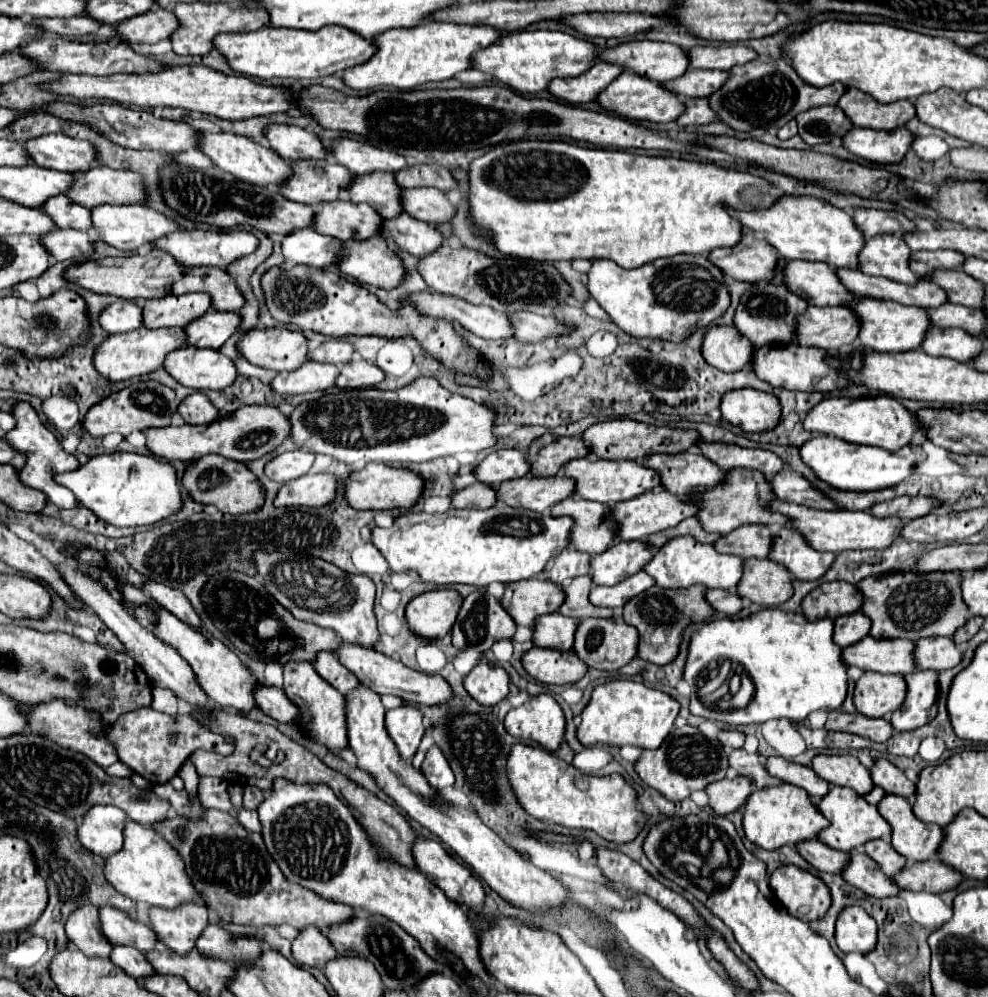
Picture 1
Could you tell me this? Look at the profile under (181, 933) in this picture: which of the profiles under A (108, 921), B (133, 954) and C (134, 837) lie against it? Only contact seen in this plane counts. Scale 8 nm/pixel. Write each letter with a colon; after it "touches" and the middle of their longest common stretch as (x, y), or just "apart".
A: touches (155, 934)
B: apart
C: touches (174, 906)

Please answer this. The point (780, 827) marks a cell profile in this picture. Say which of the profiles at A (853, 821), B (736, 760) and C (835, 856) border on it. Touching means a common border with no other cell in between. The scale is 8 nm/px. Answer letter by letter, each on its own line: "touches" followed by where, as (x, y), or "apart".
A: touches (823, 816)
B: touches (768, 786)
C: touches (806, 840)

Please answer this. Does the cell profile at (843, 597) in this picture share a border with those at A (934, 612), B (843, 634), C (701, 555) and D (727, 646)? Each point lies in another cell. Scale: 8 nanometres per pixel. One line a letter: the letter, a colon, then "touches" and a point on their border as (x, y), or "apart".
A: touches (863, 596)
B: touches (847, 614)
C: apart
D: touches (814, 620)

